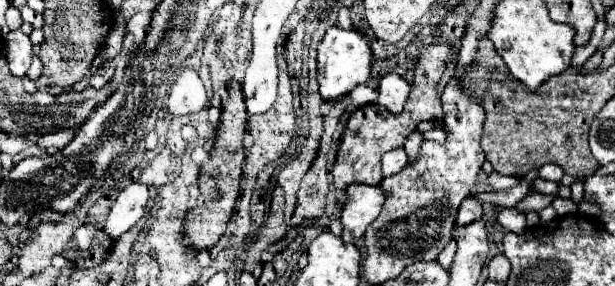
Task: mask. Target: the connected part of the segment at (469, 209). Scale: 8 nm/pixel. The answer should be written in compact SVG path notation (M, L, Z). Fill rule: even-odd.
M472 195L466 197L458 209L456 225L468 225L472 221L478 221L482 217L482 203L476 201Z

